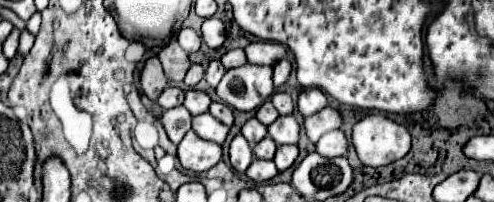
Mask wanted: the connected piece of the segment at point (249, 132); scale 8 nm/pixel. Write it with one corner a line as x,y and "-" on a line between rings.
251,117
249,121
245,121
245,125
241,127
241,135
251,143
255,145
257,141
261,141
265,135
267,135
267,127
263,123
259,123
255,117

